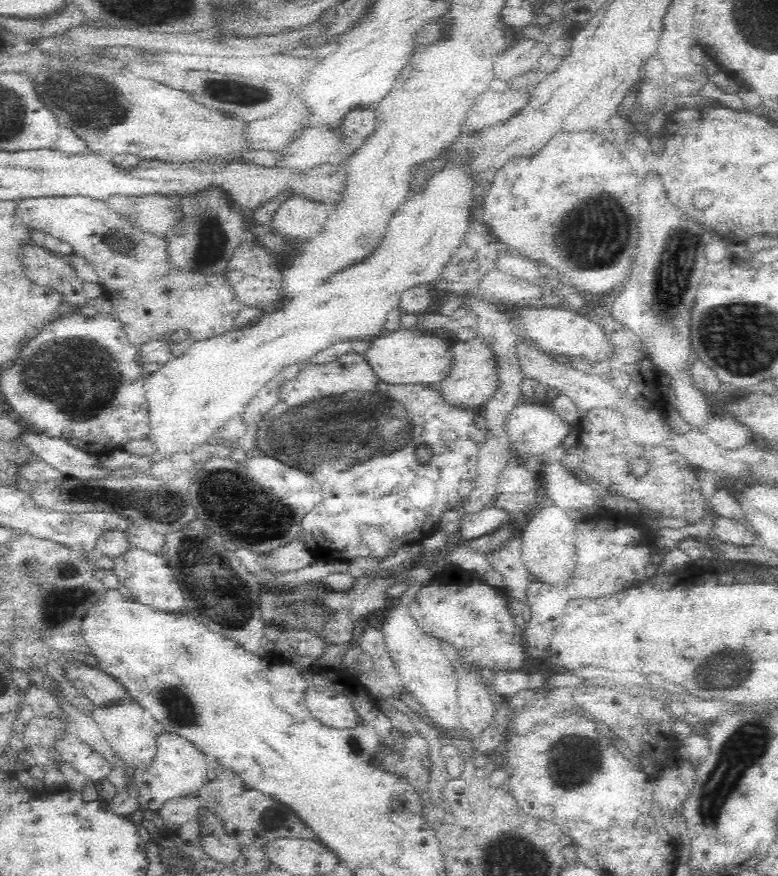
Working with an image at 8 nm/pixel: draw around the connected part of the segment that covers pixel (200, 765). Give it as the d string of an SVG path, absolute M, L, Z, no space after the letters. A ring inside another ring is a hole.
M158 729L157 742L158 750L153 766L150 769L136 769L133 772L134 782L139 794L141 819L146 822L167 800L191 795L199 788L202 788L210 781L215 769L208 756L178 734Z

